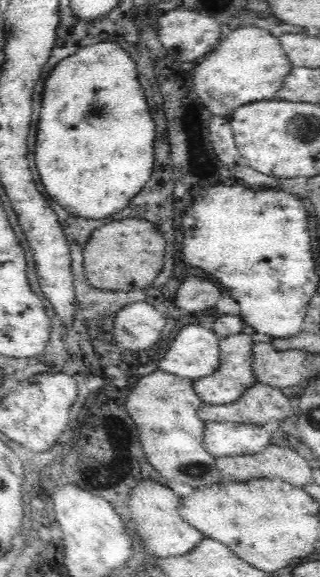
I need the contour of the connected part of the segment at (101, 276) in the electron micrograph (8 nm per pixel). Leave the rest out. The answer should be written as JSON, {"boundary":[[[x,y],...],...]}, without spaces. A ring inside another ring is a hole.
{"boundary":[[[121,219],[107,223],[91,233],[85,245],[85,275],[93,287],[118,291],[133,291],[152,285],[163,269],[165,239],[157,227],[145,219]]]}

